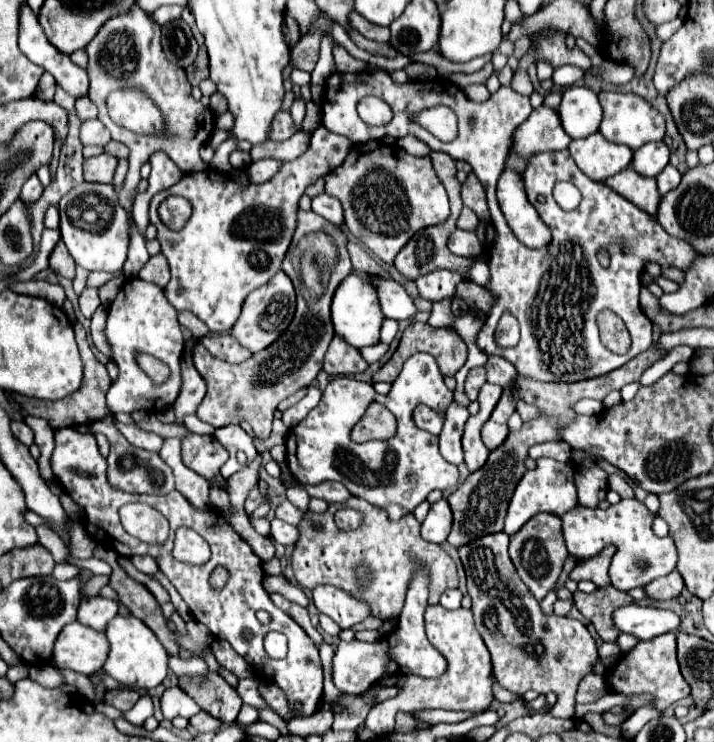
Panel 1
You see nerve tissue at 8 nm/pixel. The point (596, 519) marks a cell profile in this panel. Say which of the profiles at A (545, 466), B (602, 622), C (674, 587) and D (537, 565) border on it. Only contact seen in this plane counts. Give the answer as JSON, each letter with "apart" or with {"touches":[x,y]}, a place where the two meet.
{"A":{"touches":[569,510]},"B":{"touches":[617,588]},"C":{"touches":[658,577]},"D":{"touches":[563,536]}}

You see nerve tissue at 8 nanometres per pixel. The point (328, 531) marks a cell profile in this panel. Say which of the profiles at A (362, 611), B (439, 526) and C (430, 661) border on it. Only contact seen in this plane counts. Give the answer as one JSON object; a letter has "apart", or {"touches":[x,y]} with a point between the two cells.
{"A":{"touches":[348,592]},"B":{"touches":[424,538]},"C":{"touches":[406,591]}}

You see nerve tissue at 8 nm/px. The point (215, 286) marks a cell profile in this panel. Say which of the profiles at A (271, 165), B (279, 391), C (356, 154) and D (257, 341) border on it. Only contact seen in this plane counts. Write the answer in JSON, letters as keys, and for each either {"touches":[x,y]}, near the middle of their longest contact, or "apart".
{"A":{"touches":[269,178]},"B":{"touches":[295,223]},"C":{"touches":[342,161]},"D":{"touches":[246,297]}}

